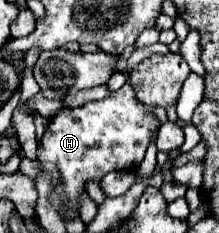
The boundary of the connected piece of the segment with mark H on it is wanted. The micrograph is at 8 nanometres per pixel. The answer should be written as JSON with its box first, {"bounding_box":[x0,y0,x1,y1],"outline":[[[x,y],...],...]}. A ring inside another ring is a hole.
{"bounding_box":[19,85,159,215],"outline":[[[123,85],[119,91],[111,93],[103,101],[93,101],[75,109],[63,107],[47,125],[43,143],[37,151],[37,163],[21,159],[19,171],[37,177],[39,169],[45,169],[53,177],[51,201],[59,207],[57,195],[65,193],[71,201],[73,211],[79,215],[79,197],[85,193],[87,181],[101,181],[109,171],[125,169],[135,171],[145,157],[145,151],[151,143],[151,133],[159,127],[159,119],[145,107],[139,105],[135,91],[129,85]],[[59,177],[65,179],[65,185],[59,185]]]}

